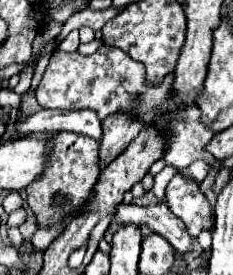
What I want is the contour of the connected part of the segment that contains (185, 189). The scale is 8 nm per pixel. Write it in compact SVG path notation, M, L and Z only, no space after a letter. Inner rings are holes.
M177 172L171 178L165 192L165 204L175 216L179 216L185 222L187 232L191 236L199 236L203 228L213 226L211 206L207 198L199 192L199 184L183 176L181 172Z

